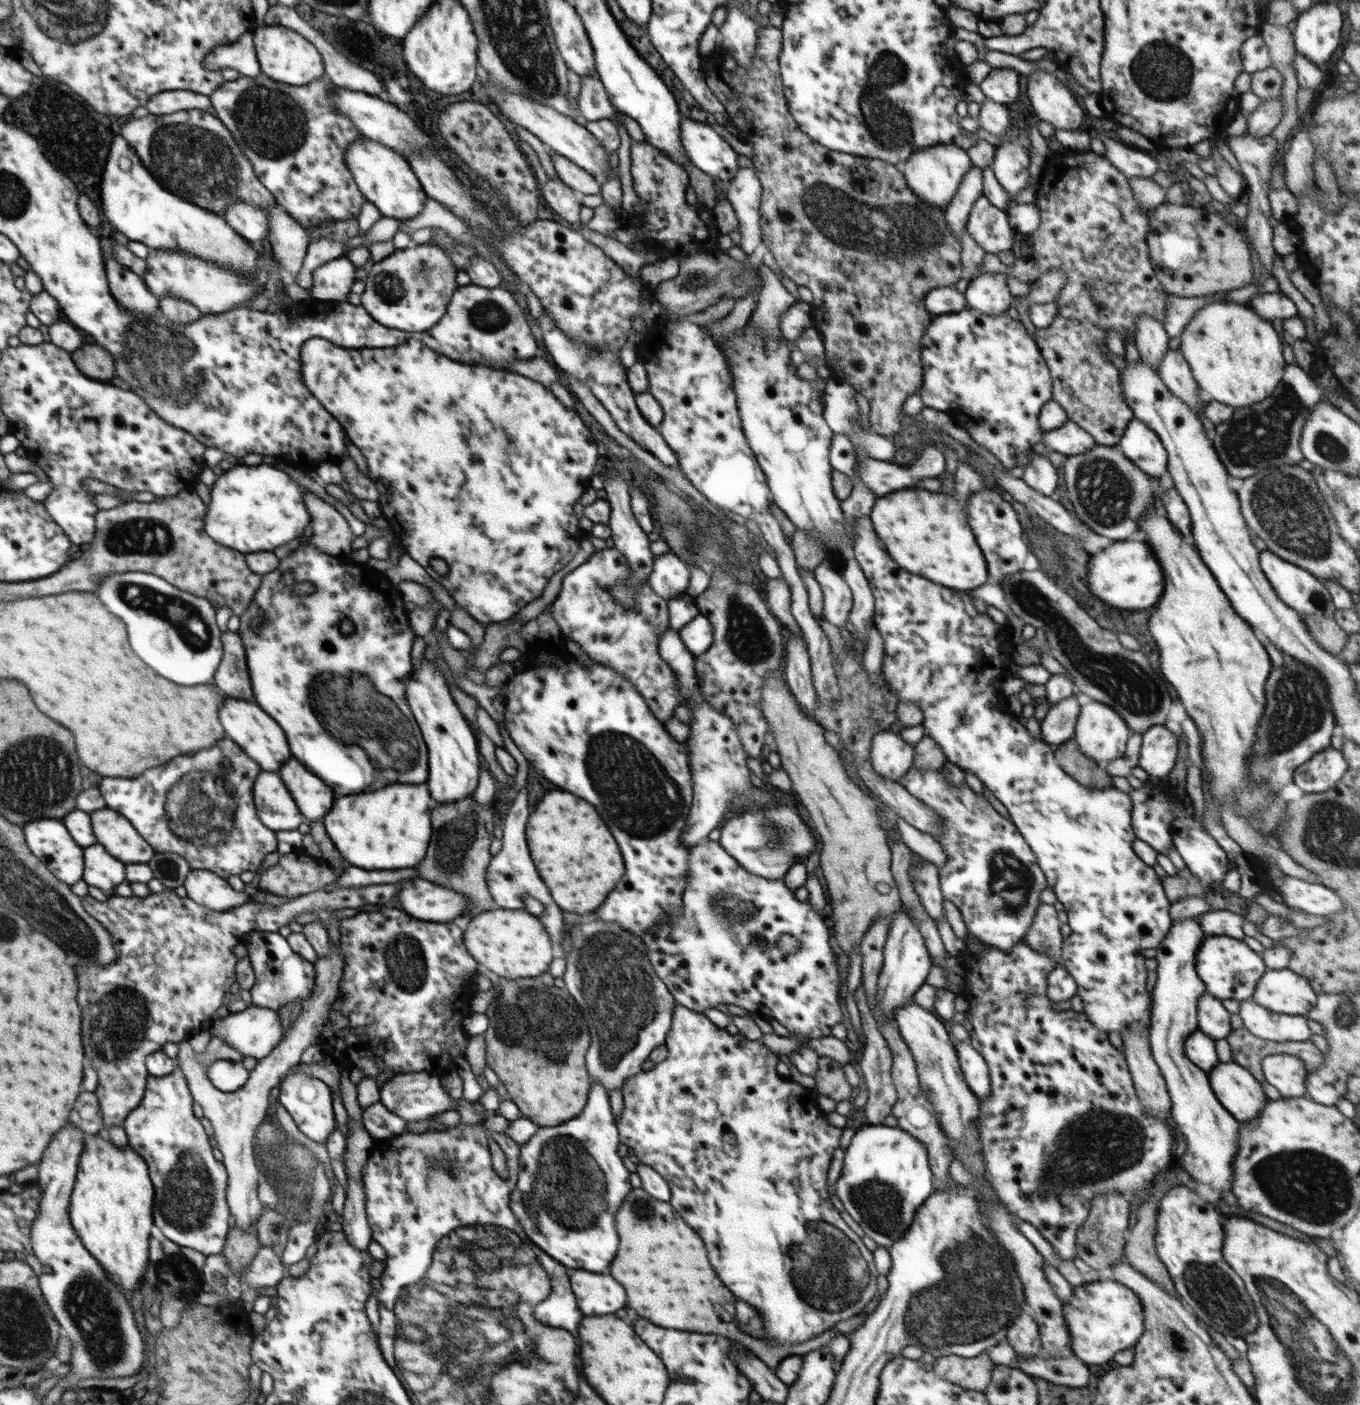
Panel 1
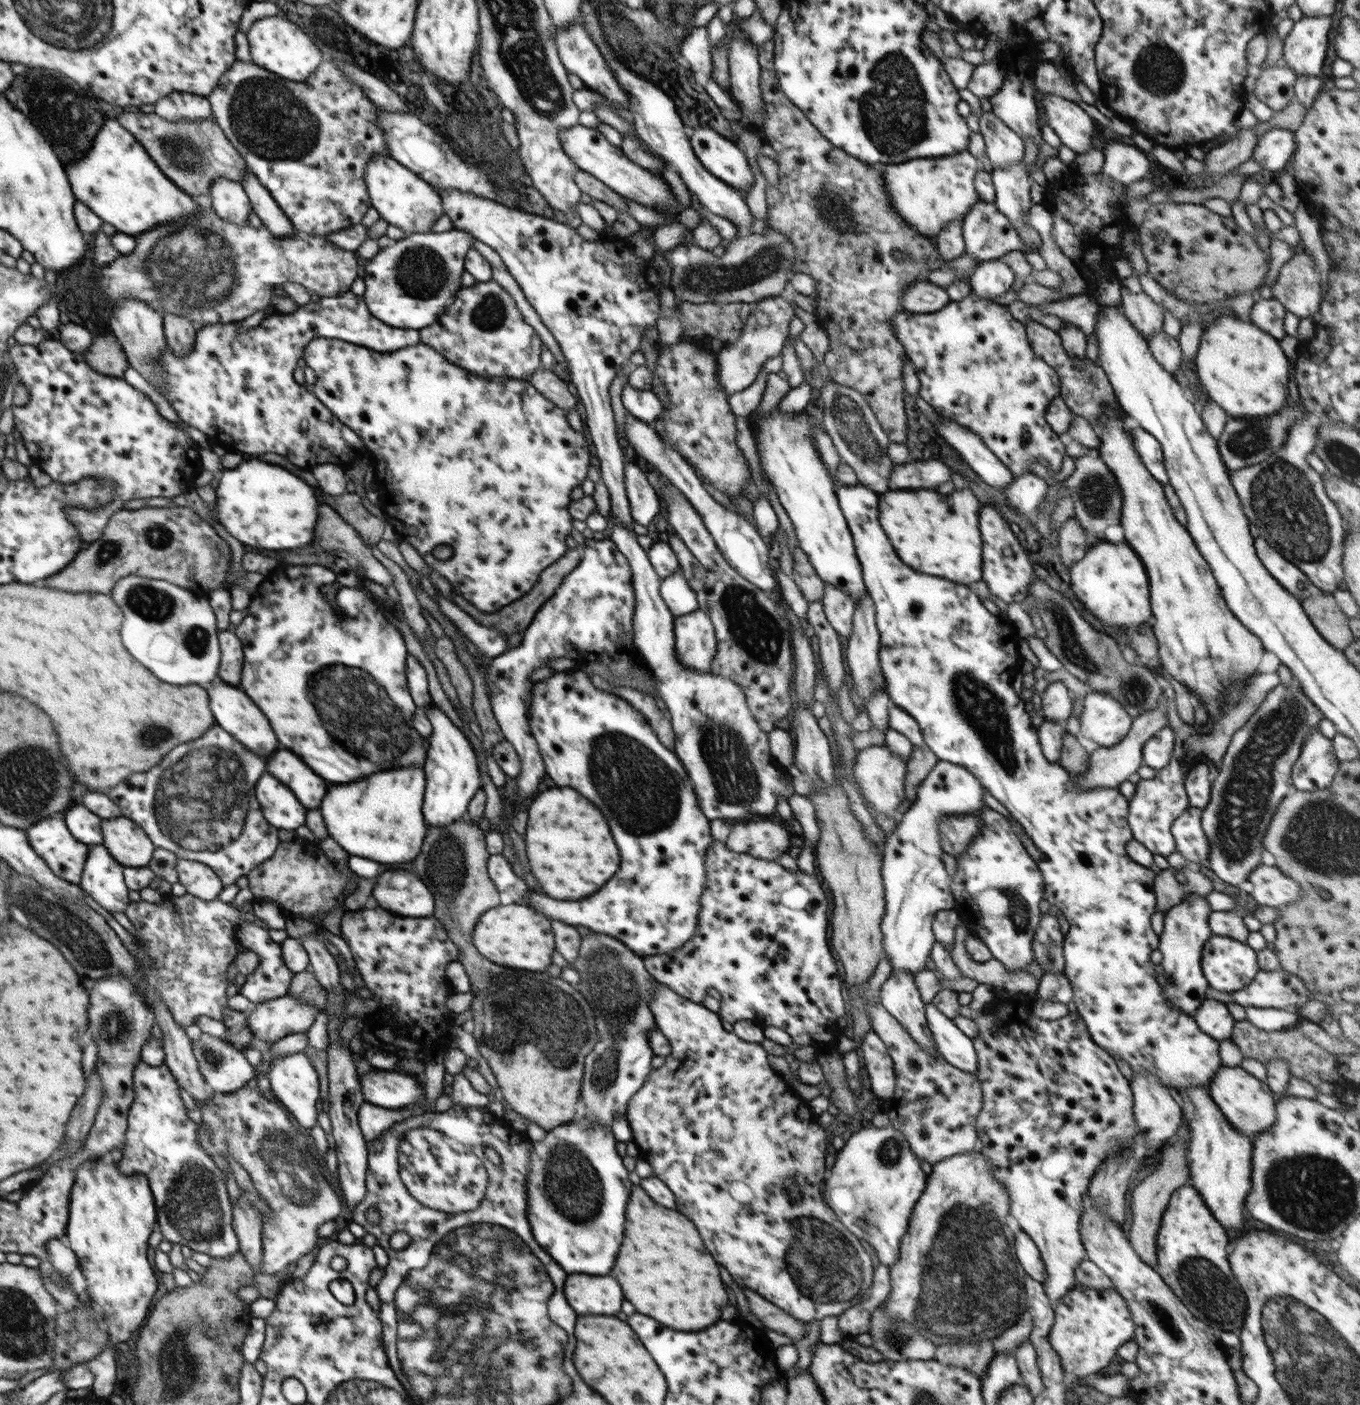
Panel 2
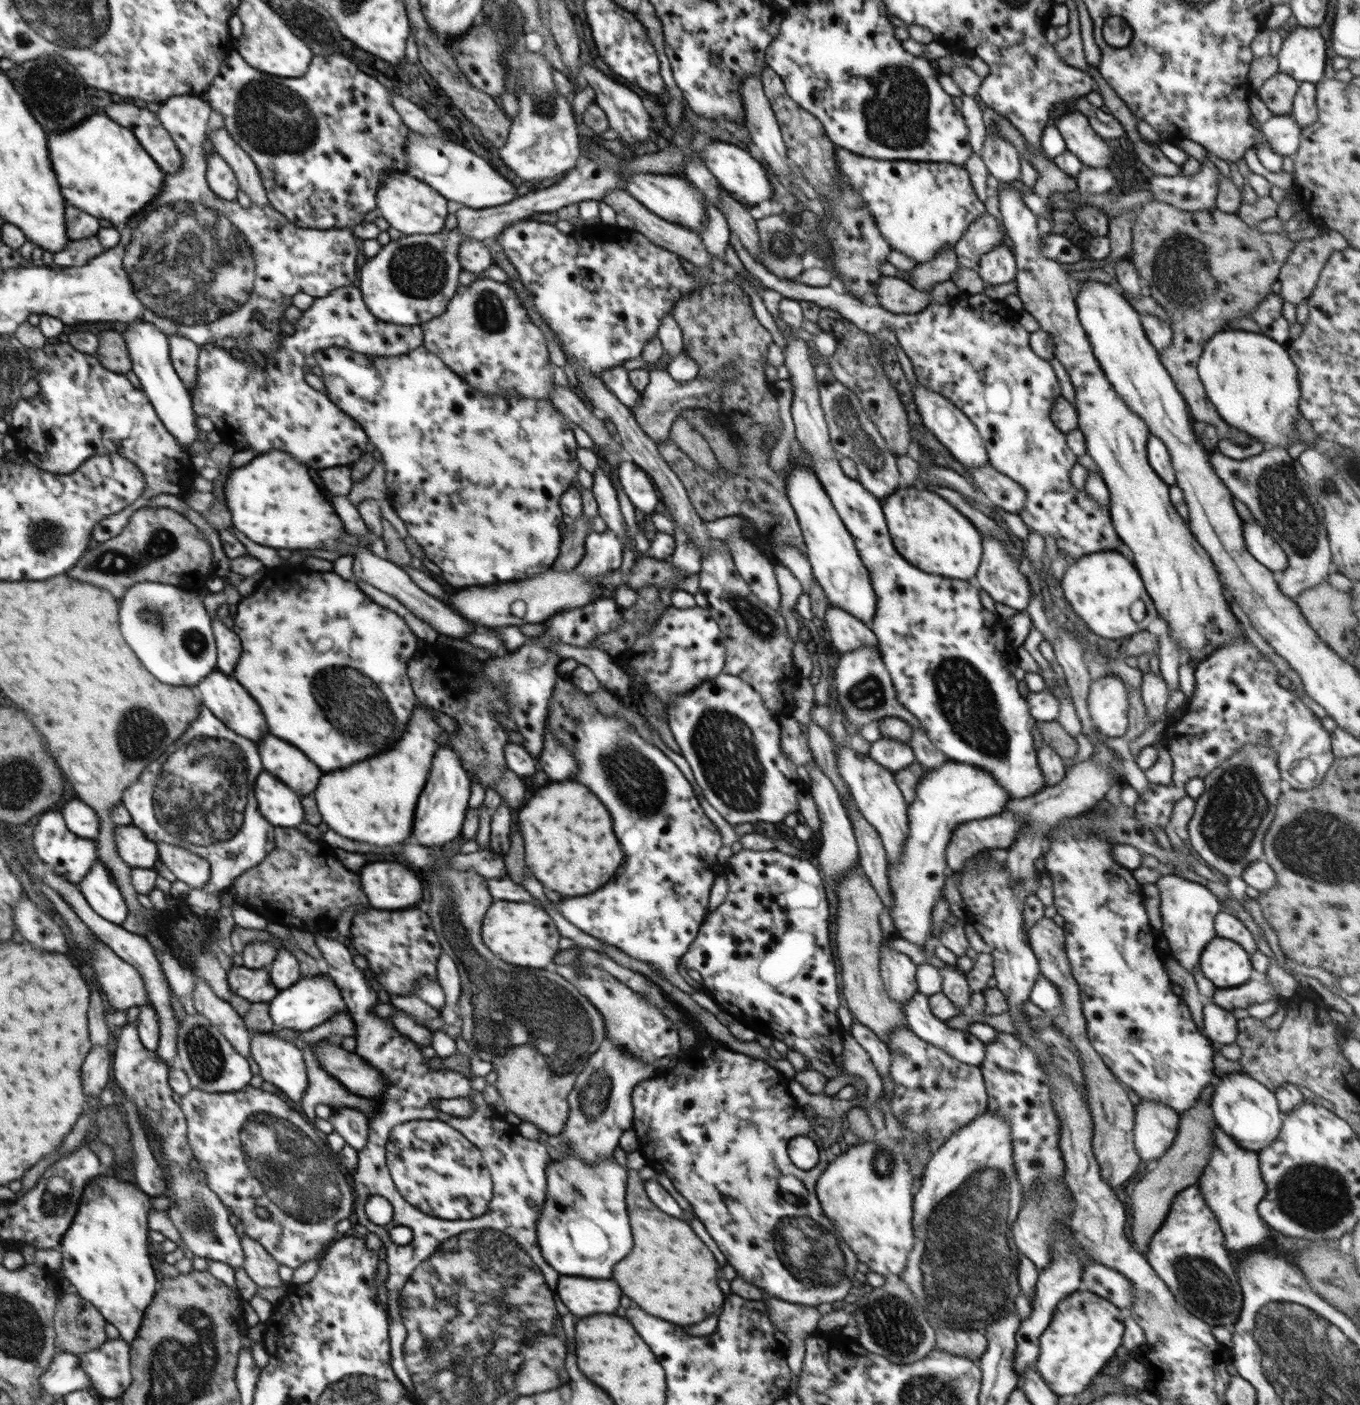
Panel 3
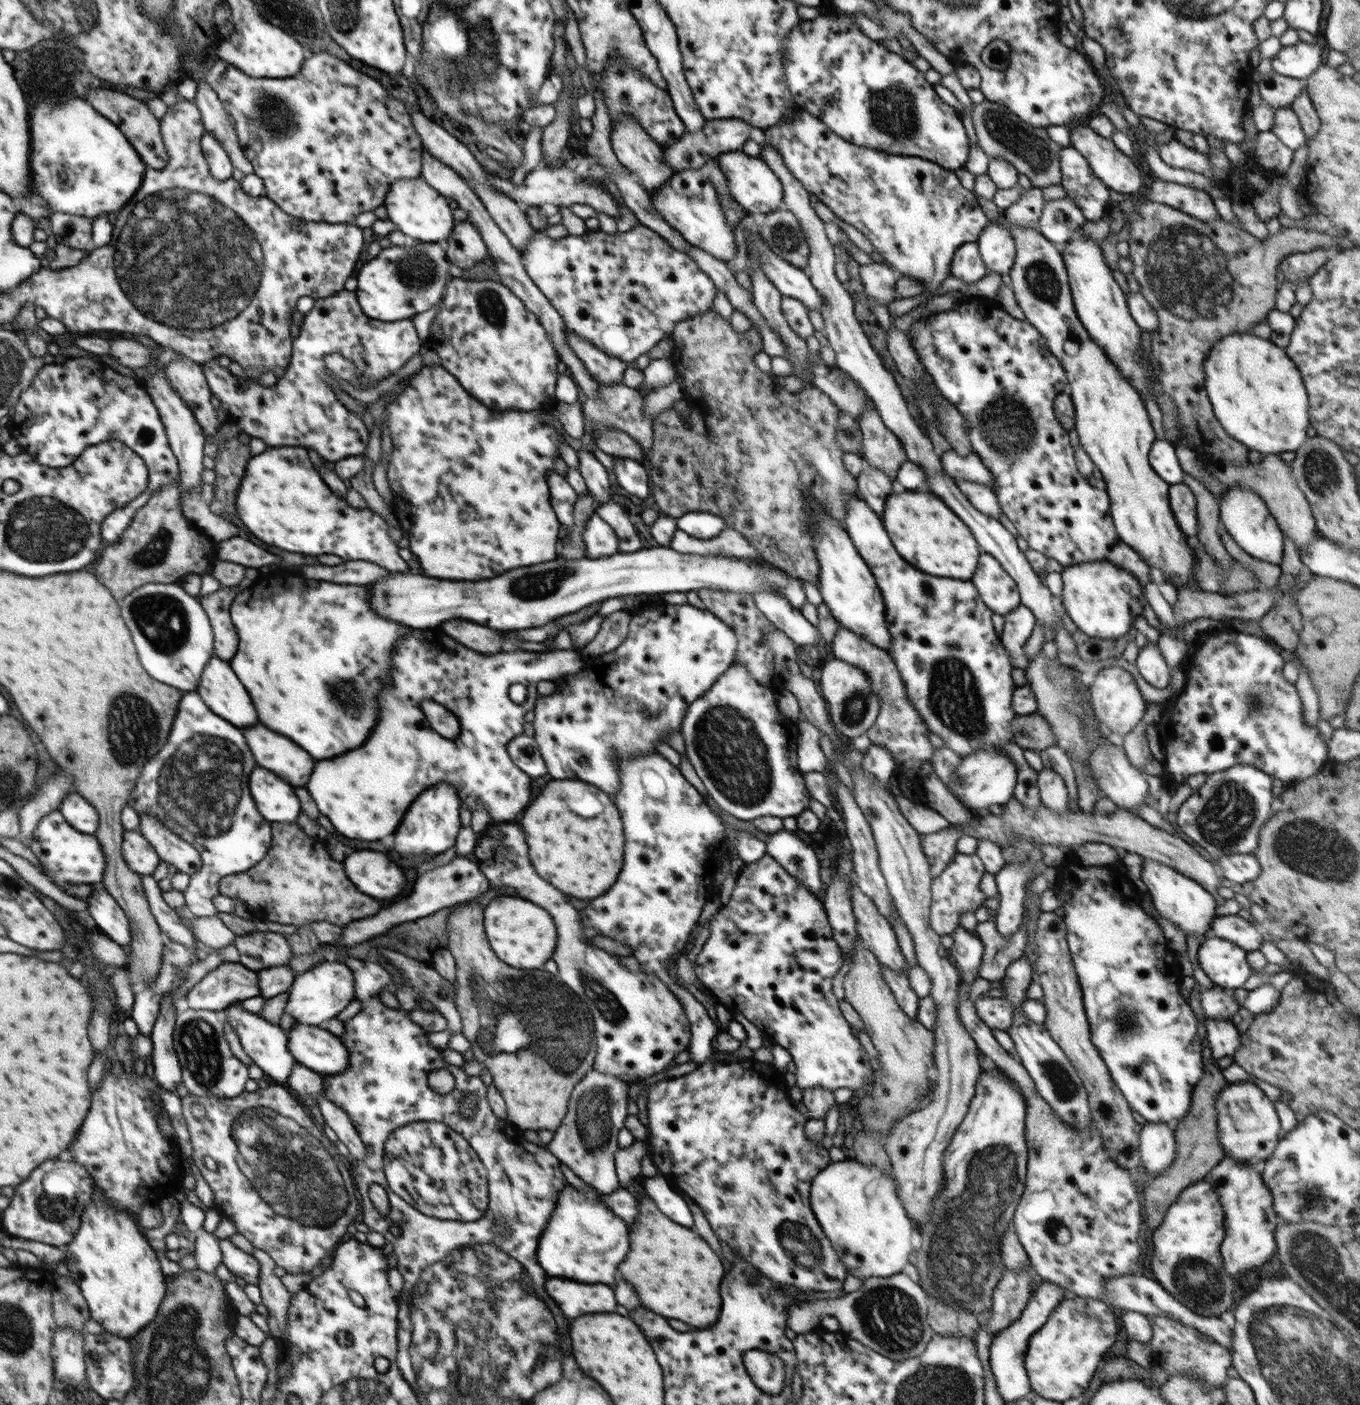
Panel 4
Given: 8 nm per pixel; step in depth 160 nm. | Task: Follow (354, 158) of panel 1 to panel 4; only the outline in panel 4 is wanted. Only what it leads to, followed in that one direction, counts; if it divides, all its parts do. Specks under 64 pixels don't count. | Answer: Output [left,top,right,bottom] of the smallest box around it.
[383,178,456,243]

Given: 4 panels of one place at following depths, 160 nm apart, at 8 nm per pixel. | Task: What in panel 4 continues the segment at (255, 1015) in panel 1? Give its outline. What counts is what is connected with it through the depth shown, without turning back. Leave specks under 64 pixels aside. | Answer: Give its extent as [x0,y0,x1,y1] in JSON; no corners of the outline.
[284,960,356,1026]

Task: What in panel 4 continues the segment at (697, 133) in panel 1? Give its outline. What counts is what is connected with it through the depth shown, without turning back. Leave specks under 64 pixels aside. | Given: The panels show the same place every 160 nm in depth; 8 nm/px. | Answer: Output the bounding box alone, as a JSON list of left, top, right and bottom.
[719,150,784,214]

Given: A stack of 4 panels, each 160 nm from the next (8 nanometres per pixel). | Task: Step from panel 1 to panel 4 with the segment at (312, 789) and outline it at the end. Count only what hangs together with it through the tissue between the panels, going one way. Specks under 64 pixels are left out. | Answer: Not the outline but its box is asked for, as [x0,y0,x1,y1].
[244,726,314,786]

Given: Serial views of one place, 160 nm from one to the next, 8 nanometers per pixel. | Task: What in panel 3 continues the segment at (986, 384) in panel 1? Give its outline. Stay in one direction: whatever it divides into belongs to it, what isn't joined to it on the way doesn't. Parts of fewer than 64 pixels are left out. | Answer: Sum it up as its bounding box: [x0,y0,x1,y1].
[739,250,1121,562]

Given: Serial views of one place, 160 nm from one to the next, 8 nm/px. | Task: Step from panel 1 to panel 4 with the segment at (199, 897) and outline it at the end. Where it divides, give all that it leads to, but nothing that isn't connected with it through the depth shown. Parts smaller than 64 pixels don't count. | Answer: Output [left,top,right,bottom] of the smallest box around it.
[138,812,203,876]

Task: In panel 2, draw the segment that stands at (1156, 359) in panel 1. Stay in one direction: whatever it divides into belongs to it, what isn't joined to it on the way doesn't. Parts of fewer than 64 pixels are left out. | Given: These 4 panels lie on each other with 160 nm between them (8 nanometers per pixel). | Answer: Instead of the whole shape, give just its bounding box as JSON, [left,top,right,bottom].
[1120,277,1162,341]

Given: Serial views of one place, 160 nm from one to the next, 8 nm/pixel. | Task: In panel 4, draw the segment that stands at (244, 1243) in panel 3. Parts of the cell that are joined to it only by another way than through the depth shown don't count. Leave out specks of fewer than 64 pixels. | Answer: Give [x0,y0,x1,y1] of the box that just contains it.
[251,1249,291,1379]

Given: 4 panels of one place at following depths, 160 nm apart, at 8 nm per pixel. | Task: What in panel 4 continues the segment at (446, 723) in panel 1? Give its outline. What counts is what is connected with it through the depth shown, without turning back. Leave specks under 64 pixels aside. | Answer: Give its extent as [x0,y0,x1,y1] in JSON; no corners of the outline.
[394,783,461,855]

